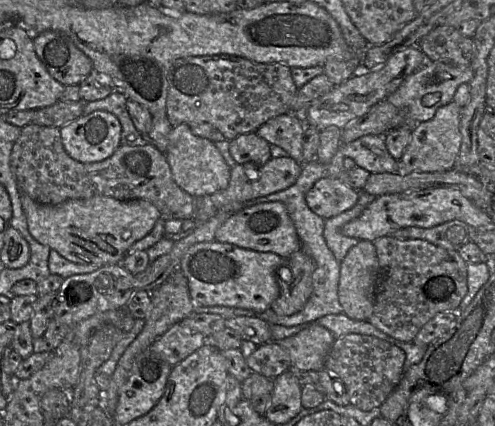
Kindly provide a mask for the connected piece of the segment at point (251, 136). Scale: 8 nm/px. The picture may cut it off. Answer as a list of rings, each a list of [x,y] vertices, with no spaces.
[[[256,132],[241,134],[231,140],[230,153],[238,165],[249,162],[262,166],[272,157],[270,144]]]

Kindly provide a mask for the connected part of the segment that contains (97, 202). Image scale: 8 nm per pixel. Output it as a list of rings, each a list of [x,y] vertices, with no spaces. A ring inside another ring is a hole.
[[[20,193],[20,198],[31,235],[78,264],[101,267],[121,264],[132,245],[147,236],[161,218],[159,210],[143,199],[121,201],[113,197],[94,196],[46,205],[34,201],[25,193]]]

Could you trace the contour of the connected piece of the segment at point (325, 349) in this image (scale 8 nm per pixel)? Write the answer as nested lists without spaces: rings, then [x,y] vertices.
[[[310,324],[297,334],[276,342],[288,352],[292,370],[319,371],[324,368],[334,341],[328,329]]]

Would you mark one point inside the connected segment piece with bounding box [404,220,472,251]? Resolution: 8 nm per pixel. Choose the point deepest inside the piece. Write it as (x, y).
(452, 235)

